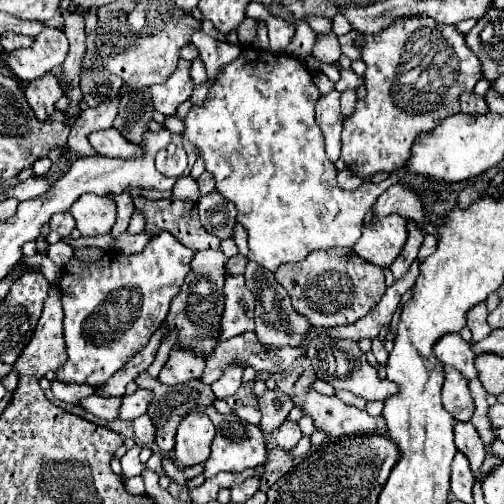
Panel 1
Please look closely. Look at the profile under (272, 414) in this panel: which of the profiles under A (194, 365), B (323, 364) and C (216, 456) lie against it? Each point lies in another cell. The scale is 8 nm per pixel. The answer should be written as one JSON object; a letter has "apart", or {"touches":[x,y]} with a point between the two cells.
{"A":"apart","B":"apart","C":{"touches":[262,432]}}

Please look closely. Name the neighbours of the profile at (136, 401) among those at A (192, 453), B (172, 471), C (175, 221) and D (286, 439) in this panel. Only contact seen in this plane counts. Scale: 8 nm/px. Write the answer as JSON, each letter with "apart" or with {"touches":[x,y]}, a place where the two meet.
{"A":"apart","B":"apart","C":"apart","D":"apart"}

